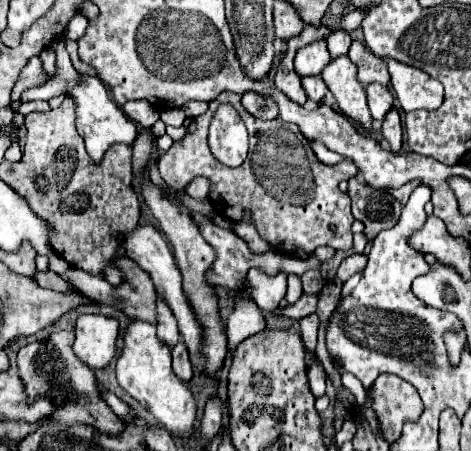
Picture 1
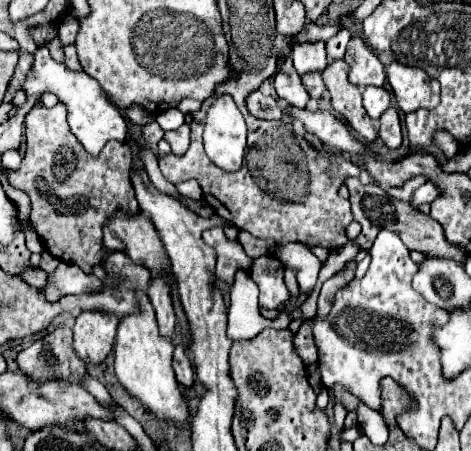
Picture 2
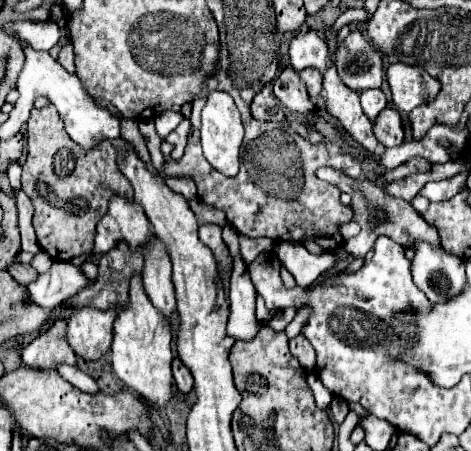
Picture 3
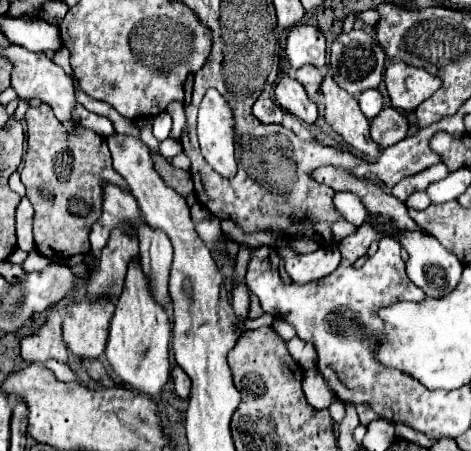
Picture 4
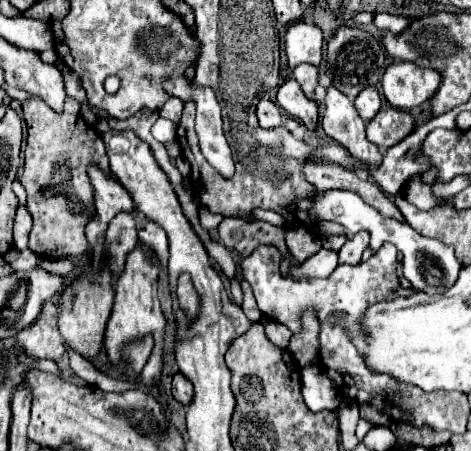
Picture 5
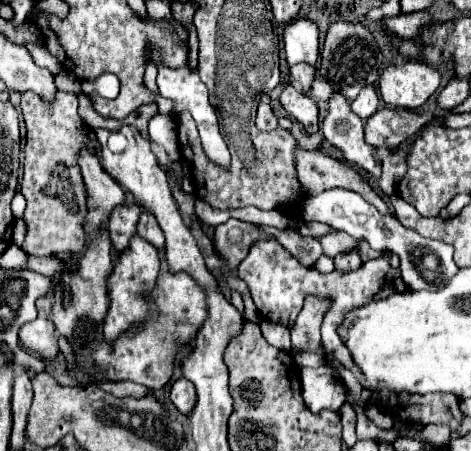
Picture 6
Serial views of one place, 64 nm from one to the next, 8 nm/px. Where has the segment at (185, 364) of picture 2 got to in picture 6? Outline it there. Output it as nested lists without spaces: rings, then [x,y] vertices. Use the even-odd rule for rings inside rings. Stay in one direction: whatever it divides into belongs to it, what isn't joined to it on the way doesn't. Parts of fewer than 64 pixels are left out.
[[[186,378],[176,380],[174,386],[172,386],[172,392],[170,392],[170,398],[172,398],[174,406],[184,416],[190,416],[192,408],[196,406],[196,390],[194,390],[194,384],[190,384],[190,380],[186,380]]]

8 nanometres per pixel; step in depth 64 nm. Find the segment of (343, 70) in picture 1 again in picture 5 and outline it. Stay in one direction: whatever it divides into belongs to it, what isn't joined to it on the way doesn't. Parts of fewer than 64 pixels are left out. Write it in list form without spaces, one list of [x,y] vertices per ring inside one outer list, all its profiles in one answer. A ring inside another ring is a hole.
[[[330,86],[326,92],[326,112],[322,116],[322,128],[332,140],[342,144],[350,152],[350,156],[366,162],[368,166],[380,166],[382,154],[374,144],[366,140],[364,120],[360,120],[352,100],[334,86]]]

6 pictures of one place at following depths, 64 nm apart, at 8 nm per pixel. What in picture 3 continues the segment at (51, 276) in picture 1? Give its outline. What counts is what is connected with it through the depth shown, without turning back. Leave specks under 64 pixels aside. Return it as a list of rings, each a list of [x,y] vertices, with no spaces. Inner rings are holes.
[[[20,262],[10,264],[6,270],[8,270],[8,274],[10,274],[18,284],[28,284],[28,280],[32,280],[32,278],[38,276],[36,270],[34,270],[30,264],[20,264]]]

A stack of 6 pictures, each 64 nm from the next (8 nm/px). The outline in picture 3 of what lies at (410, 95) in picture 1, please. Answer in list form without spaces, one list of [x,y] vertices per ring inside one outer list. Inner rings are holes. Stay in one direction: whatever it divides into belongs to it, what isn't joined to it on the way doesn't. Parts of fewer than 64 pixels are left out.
[[[402,62],[388,66],[386,80],[392,90],[392,102],[402,112],[412,112],[416,106],[434,100],[440,90],[440,80],[432,78],[424,68]]]

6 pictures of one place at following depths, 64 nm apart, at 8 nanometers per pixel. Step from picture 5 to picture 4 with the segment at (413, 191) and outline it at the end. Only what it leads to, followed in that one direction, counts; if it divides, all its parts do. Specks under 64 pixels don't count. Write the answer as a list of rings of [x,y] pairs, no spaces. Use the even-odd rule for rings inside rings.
[[[412,192],[412,196],[408,196],[406,204],[410,208],[414,208],[414,210],[426,210],[432,202],[430,202],[430,198],[428,198],[426,192]]]

